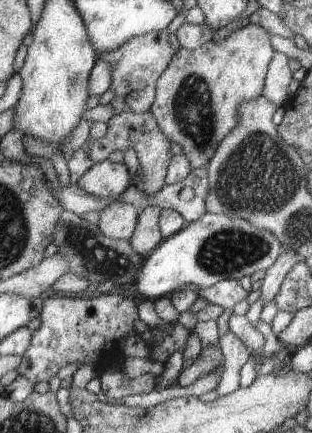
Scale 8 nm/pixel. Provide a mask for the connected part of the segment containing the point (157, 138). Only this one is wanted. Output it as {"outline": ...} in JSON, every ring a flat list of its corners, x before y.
{"outline":[[132,111,119,113,113,116,106,124,106,133,102,138,98,138,91,143,89,157,95,164,108,159,115,150,136,149,141,161,142,182,138,186,145,193,157,193,165,187,166,177,174,155,171,155,171,139,163,133,159,127,158,118,151,111,138,114]]}

